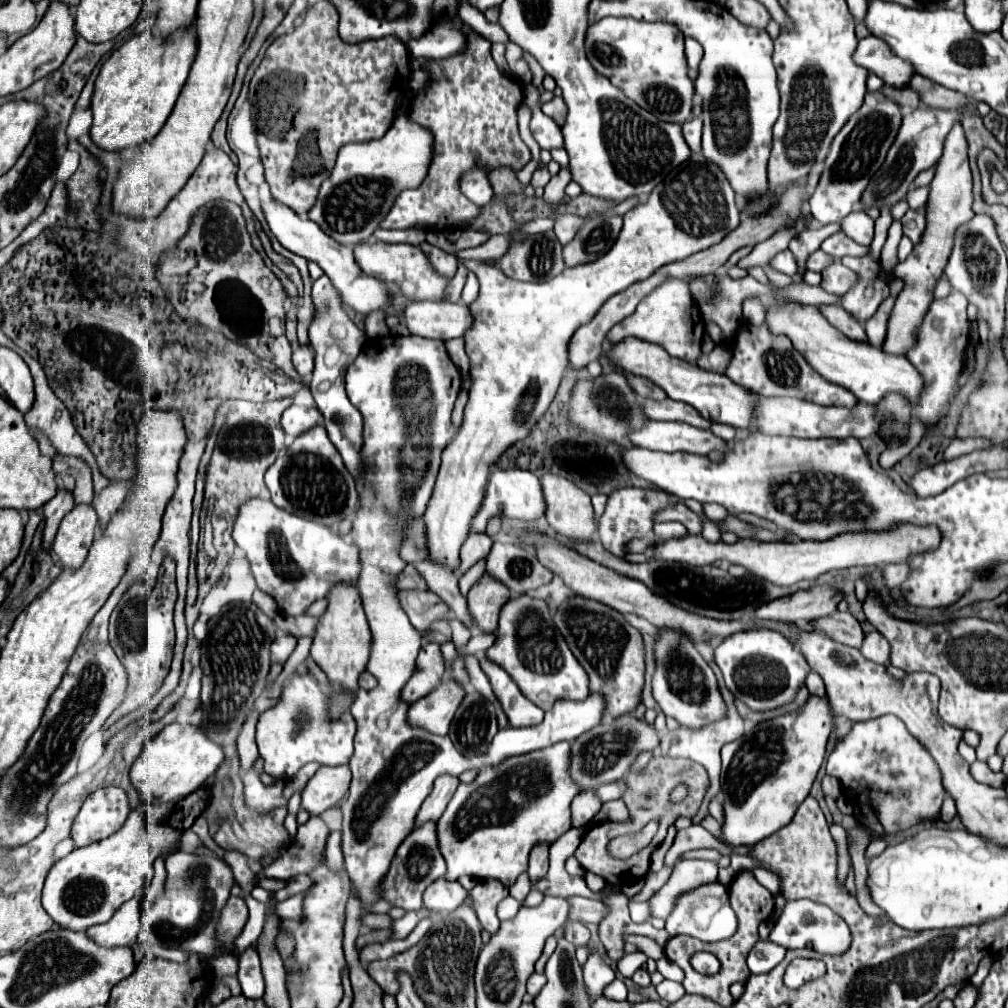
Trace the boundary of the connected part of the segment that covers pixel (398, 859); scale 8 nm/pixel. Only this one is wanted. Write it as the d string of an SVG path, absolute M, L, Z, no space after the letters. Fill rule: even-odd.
M435 822L433 824L425 824L425 828L417 828L417 832L409 834L401 846L395 852L395 858L389 866L389 872L383 876L379 888L379 896L381 900L389 902L393 908L403 908L405 912L417 912L423 908L423 892L425 888L435 882L437 878L441 878L445 874L445 860L439 854L437 848L437 836L435 836Z

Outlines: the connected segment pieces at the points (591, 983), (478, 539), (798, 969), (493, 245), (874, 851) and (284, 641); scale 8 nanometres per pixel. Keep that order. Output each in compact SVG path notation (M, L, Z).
M593 942L585 944L589 950L589 958L585 962L585 984L589 988L591 998L597 998L603 994L603 988L615 980L613 968L603 960L599 950L593 946Z
M473 534L465 540L463 548L461 548L461 564L457 566L455 574L461 576L465 574L473 564L477 564L479 560L483 560L489 554L493 540L487 534Z
M796 958L787 967L783 976L785 985L797 989L809 980L817 980L825 976L825 964L823 960L805 960Z
M491 236L487 242L483 242L481 246L475 246L475 248L467 248L467 250L457 250L455 256L463 256L463 258L477 258L477 260L497 260L505 248L507 248L509 240L505 240L505 236Z
M877 836L877 838L867 846L867 860L873 858L873 856L877 856L877 854L881 854L885 848L887 848L885 836Z
M277 634L275 640L271 642L271 664L285 664L287 658L291 656L297 640L293 636Z

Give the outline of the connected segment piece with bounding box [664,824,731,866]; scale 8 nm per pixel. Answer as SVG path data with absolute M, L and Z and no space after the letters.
M693 824L689 828L683 828L677 832L675 842L665 856L665 866L672 866L675 860L679 858L679 854L687 852L687 850L699 850L699 848L715 848L719 850L723 856L731 856L731 848L723 848L723 844L711 834L707 832L703 826Z

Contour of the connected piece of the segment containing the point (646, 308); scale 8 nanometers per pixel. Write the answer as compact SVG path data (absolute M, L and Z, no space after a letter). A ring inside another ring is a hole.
M669 278L661 286L657 286L653 292L649 292L639 302L637 310L629 318L625 318L621 324L615 324L607 332L607 340L611 344L617 344L629 336L633 336L639 340L647 340L651 344L659 344L675 358L695 362L695 358L701 354L703 332L705 332L705 326L701 320L701 312L699 312L697 304L691 300L687 282L677 280L677 278Z

